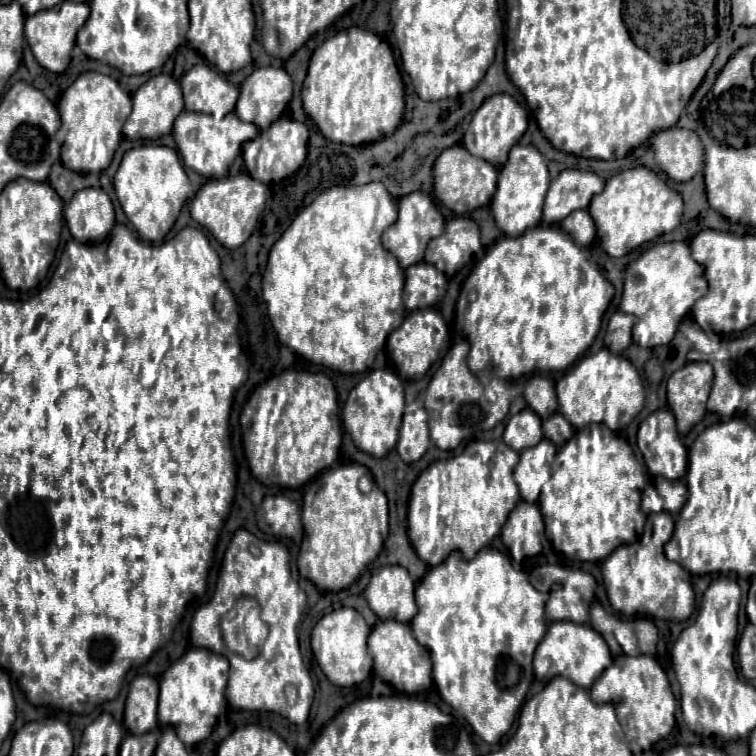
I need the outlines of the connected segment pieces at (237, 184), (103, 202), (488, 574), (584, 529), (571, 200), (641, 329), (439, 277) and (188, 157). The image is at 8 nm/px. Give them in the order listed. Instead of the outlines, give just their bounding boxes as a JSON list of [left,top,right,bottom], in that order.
[[189,173,267,249],[65,187,115,243],[413,549,547,745],[539,425,647,561],[543,169,605,223],[619,241,709,349],[403,263,447,311],[173,111,257,177]]

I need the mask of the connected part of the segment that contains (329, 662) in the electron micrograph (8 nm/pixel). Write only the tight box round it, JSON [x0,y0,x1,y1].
[311,607,373,687]

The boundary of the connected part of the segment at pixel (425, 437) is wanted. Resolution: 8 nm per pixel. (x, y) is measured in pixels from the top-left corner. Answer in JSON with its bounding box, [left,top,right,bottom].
[397,409,429,463]

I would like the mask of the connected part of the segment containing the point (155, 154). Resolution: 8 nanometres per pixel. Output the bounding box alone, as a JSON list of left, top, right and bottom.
[113,145,191,241]

